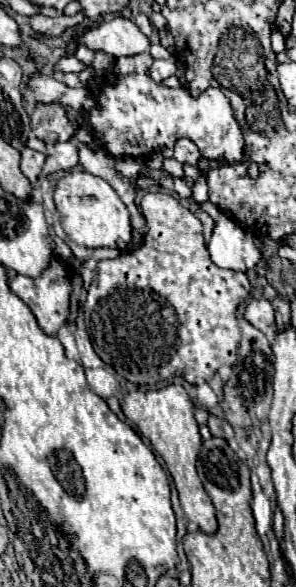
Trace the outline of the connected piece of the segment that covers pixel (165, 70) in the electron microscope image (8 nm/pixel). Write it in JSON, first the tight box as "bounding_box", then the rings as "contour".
{"bounding_box":[149,60,177,82],"contour":[[[155,60],[153,66],[149,68],[149,76],[157,82],[163,82],[165,78],[175,76],[175,72],[177,72],[177,68],[175,68],[173,60]]]}

